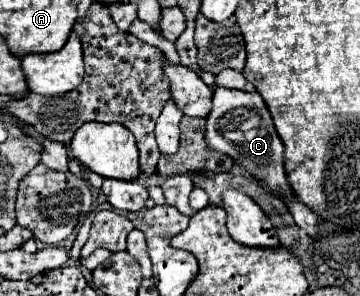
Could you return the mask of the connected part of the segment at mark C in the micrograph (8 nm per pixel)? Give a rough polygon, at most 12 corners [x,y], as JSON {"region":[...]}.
{"region":[[219,87],[205,141],[293,197],[283,143],[257,91]]}

